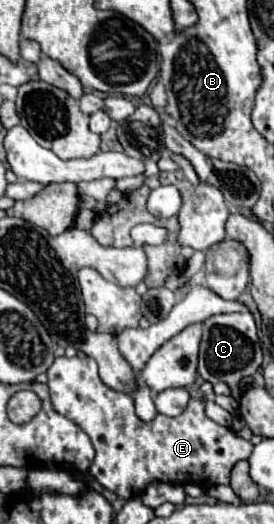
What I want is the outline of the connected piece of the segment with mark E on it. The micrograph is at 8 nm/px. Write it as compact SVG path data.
M61 356L55 358L51 368L47 370L49 376L49 392L51 392L51 402L53 408L71 418L93 442L97 456L93 460L93 466L89 468L89 474L105 486L107 490L115 492L119 498L135 498L139 496L151 482L171 482L171 484L187 484L187 482L197 482L205 486L205 482L229 482L229 472L235 466L235 462L249 458L253 444L237 438L231 428L225 428L221 424L215 424L209 420L203 412L203 400L189 400L189 406L175 418L157 414L151 422L141 422L135 414L135 404L131 394L121 394L117 390L109 390L97 374L97 362L89 356Z

